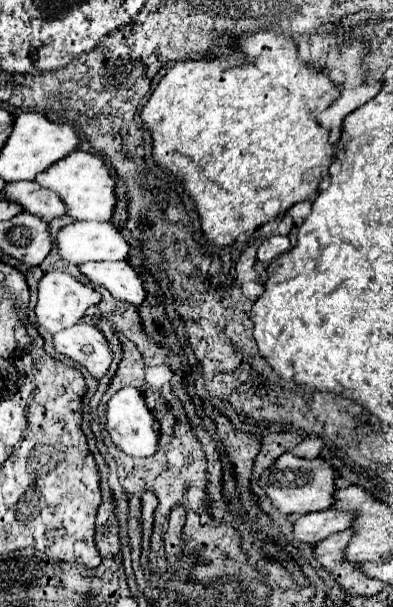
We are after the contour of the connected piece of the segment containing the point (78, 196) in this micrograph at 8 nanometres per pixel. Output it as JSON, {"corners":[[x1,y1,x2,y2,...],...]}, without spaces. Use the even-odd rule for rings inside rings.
{"corners":[[74,150,68,156,64,156,62,160,54,162,52,166,48,166,44,172,40,172,40,176,34,178,34,182,38,182,40,186,56,192,60,196,60,200,64,200,66,206,66,214,72,220,98,220,98,222,106,222,112,216,114,210,114,180,106,170,104,160,98,154,92,152,84,152,84,150]]}

